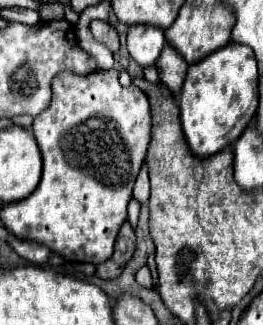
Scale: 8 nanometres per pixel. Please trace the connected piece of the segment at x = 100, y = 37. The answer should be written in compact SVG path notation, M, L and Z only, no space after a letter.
M91 21L89 25L93 37L99 41L99 43L105 43L111 51L117 51L119 49L119 35L117 35L117 29L113 25L109 25L107 21Z

